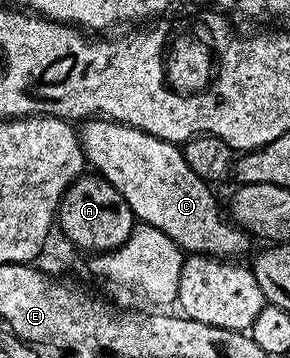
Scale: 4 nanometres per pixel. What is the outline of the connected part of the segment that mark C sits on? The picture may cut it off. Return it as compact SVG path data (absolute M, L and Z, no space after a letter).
M102 116L86 119L77 133L86 165L125 196L142 225L165 232L184 252L206 252L231 260L246 248L247 231L239 229L226 213L219 214L219 202L211 195L212 187L190 170L176 143Z

